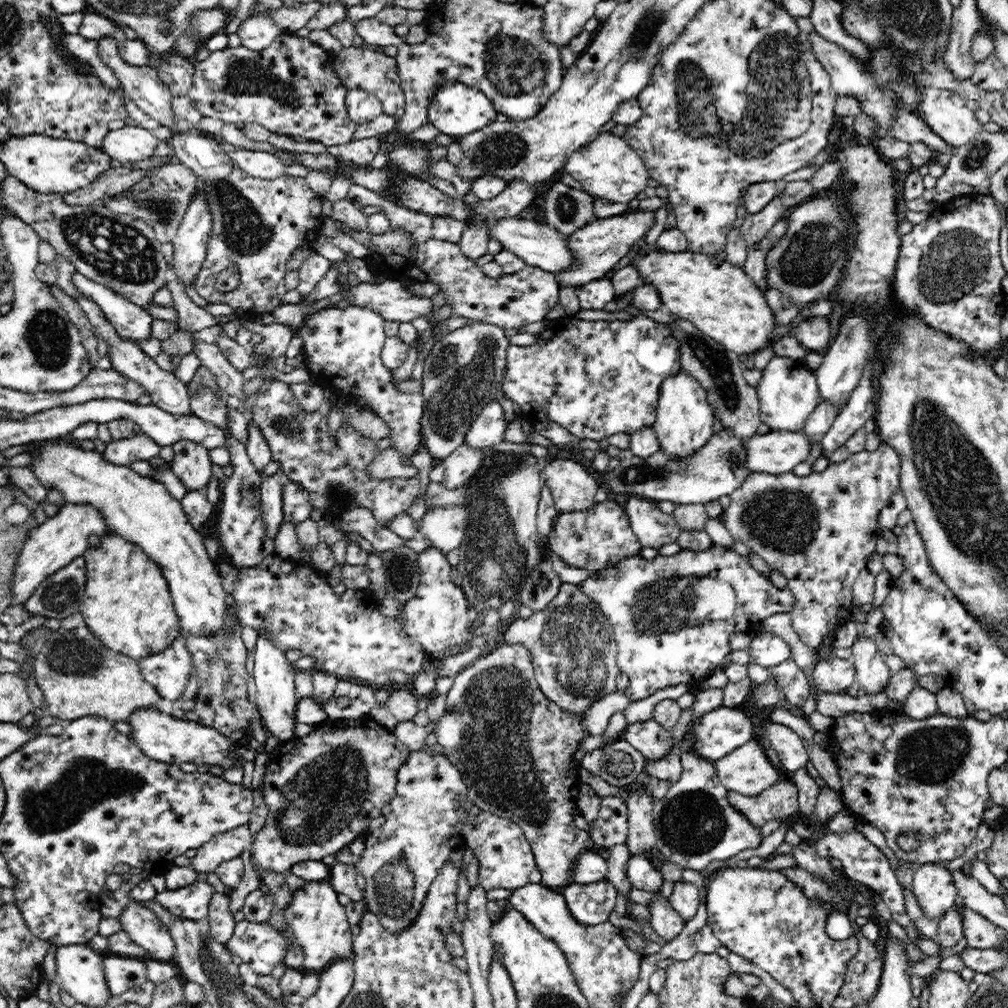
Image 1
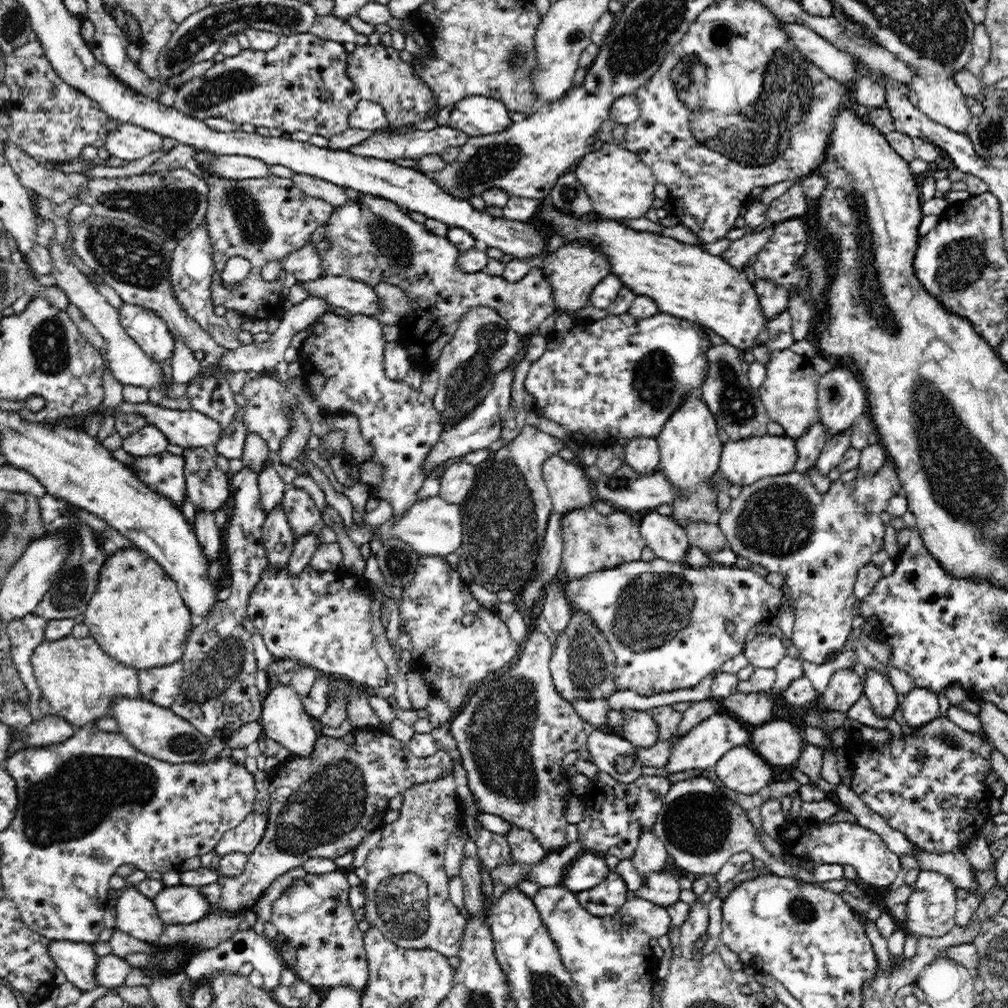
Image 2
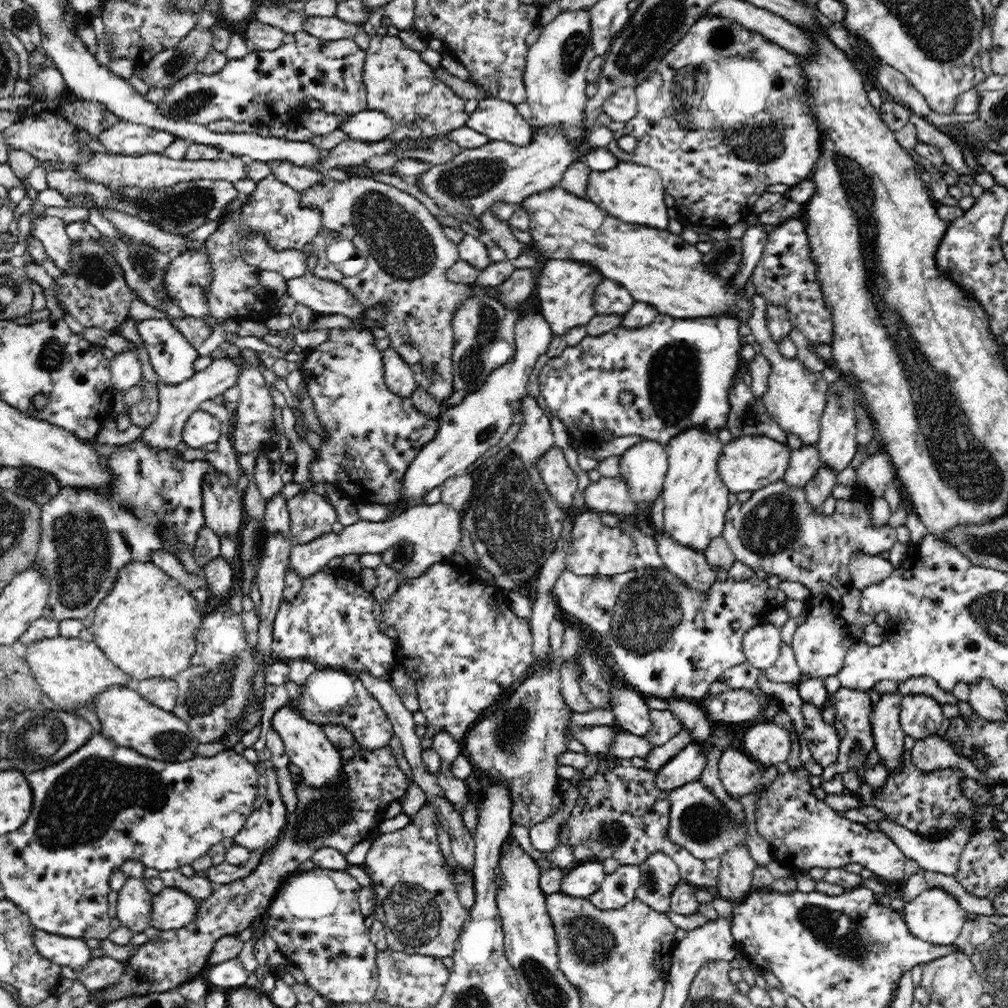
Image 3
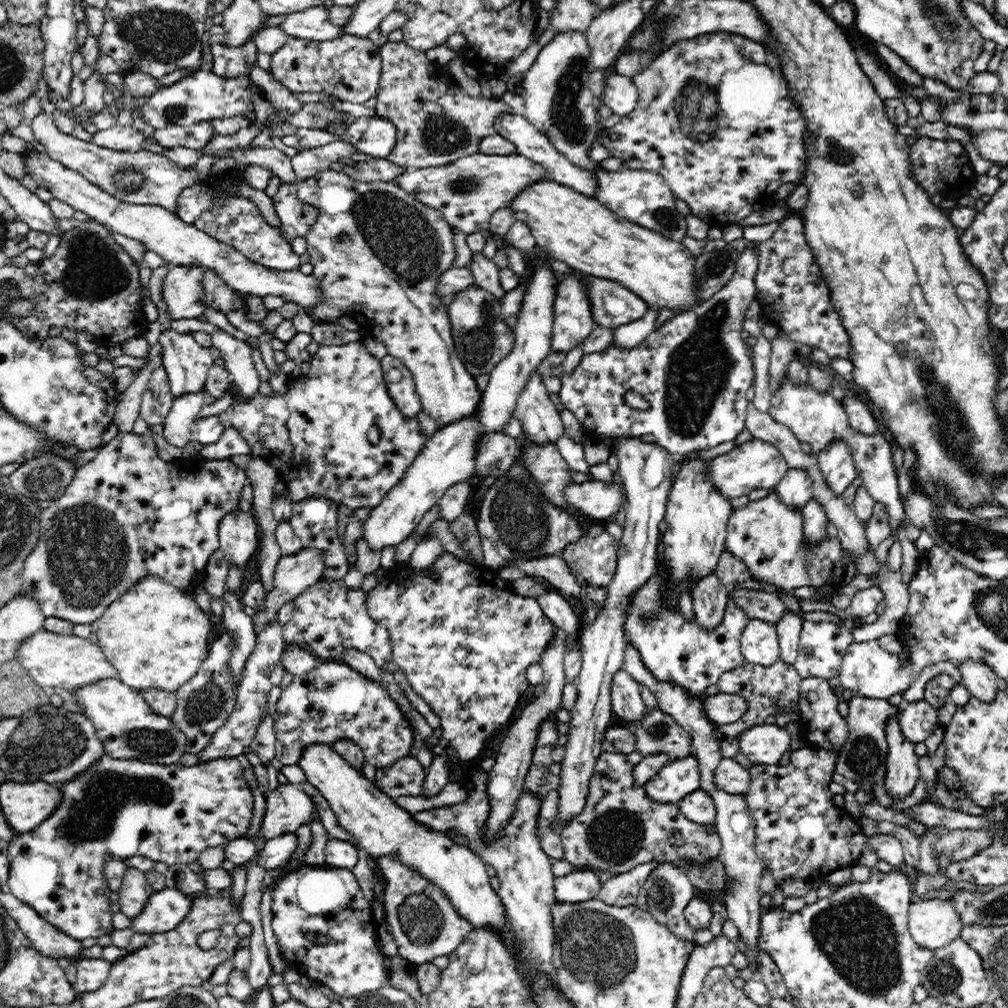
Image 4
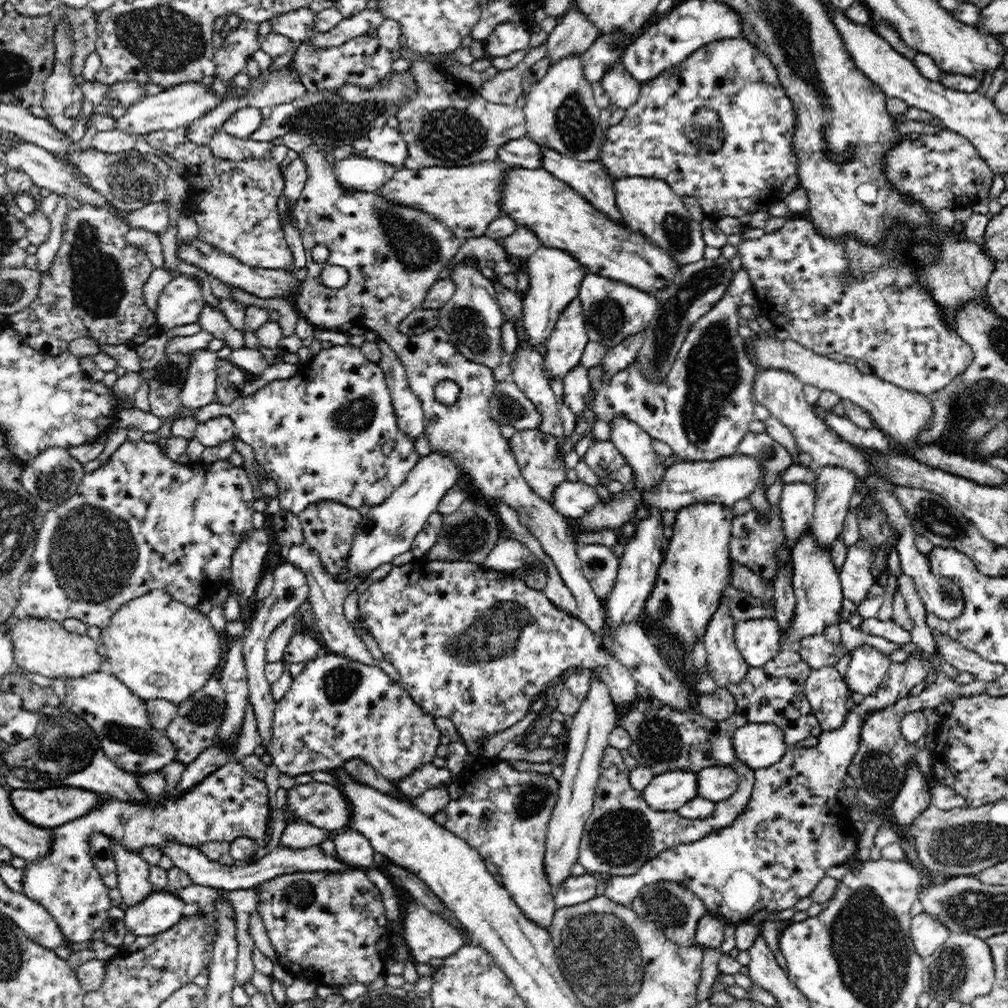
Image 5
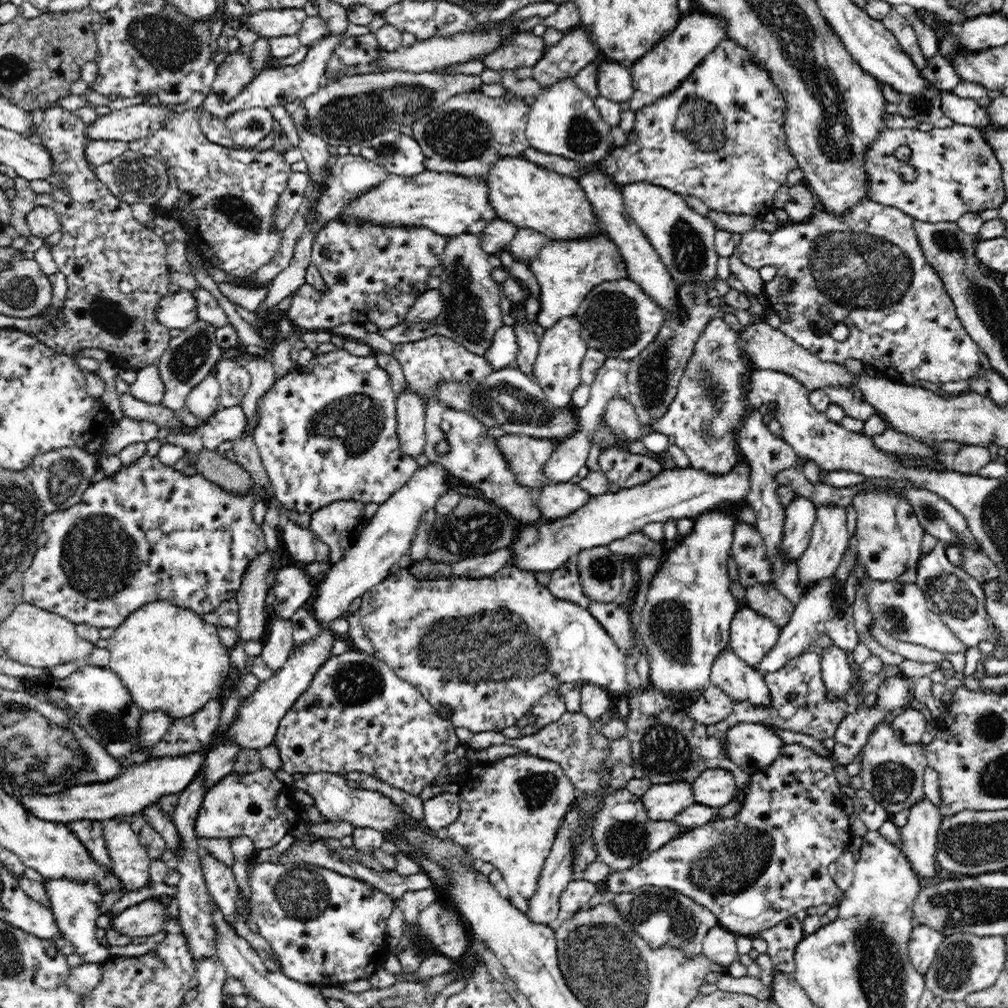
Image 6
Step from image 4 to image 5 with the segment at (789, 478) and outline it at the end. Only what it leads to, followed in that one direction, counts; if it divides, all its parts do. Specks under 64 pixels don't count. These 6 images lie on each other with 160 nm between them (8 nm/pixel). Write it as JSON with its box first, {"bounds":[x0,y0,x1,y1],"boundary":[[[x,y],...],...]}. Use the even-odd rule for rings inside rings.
{"bounds":[776,482,815,548],"boundary":[[[806,482],[779,485],[782,492],[776,506],[782,519],[782,528],[792,548],[813,522],[815,488]]]}

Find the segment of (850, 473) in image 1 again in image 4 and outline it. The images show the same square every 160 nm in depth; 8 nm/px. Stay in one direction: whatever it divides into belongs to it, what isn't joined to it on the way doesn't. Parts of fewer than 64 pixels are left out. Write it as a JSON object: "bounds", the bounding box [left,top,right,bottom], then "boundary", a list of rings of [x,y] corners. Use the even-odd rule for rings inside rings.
{"bounds":[725,491,853,678],"boundary":[[[775,491],[770,492],[764,498],[750,501],[745,506],[732,511],[725,540],[727,551],[742,560],[749,568],[751,576],[758,577],[762,583],[770,583],[787,591],[800,588],[800,586],[824,586],[828,578],[832,576],[835,564],[841,559],[843,548],[838,537],[828,537],[828,535],[817,542],[817,545],[810,545],[802,531],[802,526],[804,526],[802,518],[801,511],[782,503]],[[804,621],[793,665],[802,678],[839,676],[842,658],[852,642],[853,634],[846,627]]]}

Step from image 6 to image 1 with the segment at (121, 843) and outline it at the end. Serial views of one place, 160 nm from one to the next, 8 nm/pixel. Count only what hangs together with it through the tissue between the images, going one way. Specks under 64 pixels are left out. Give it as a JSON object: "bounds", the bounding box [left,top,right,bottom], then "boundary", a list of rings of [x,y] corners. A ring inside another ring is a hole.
{"bounds":[118,899,174,962],"boundary":[[[127,899],[118,920],[122,923],[122,930],[126,931],[138,946],[142,946],[152,959],[173,962],[174,939],[166,925],[148,906]]]}

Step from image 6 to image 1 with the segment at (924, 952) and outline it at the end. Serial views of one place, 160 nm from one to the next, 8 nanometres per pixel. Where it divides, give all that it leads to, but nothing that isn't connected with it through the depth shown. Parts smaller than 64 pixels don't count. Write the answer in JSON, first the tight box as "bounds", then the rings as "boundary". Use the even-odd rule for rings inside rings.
{"bounds":[911,863,958,921],"boundary":[[[924,863],[913,874],[911,890],[930,920],[939,921],[958,902],[952,872],[938,863]]]}

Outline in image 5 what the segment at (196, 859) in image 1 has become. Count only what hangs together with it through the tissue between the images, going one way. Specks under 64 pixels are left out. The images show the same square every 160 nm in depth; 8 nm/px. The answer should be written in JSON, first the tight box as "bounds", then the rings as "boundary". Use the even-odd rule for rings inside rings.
{"bounds":[284,781,350,832],"boundary":[[[312,781],[306,784],[297,784],[287,790],[287,809],[284,821],[290,825],[290,818],[298,819],[300,823],[308,823],[314,827],[330,832],[338,832],[350,824],[350,803],[338,787],[328,783]]]}

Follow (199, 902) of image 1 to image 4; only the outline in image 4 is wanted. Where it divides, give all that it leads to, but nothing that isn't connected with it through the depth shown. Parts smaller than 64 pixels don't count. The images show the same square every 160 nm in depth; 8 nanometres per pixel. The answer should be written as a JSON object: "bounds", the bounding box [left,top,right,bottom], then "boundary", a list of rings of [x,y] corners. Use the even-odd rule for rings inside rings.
{"bounds":[131,888,192,935],"boundary":[[[175,888],[155,891],[142,908],[142,912],[131,919],[134,932],[153,935],[176,928],[190,912],[192,899]]]}

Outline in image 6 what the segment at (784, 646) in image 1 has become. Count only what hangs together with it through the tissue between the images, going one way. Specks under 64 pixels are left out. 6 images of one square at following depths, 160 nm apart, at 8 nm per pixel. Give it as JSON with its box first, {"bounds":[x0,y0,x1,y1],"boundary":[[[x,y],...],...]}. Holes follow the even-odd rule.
{"bounds":[729,607,780,667],"boundary":[[[744,607],[737,610],[732,619],[729,646],[741,661],[754,667],[772,650],[780,630],[774,621]]]}

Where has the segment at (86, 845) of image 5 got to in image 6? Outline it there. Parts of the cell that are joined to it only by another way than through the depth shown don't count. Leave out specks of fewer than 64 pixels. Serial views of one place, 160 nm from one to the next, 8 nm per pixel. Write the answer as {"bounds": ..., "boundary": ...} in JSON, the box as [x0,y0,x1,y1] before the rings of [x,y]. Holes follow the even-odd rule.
{"bounds":[44,767,304,966],"boundary":[[[265,767],[249,774],[223,776],[205,792],[194,824],[196,837],[232,840],[246,836],[253,841],[256,850],[270,848],[301,822],[299,814],[304,812],[304,806],[291,797],[292,789]],[[45,877],[44,890],[50,900],[51,911],[57,922],[60,936],[72,942],[76,954],[84,958],[84,963],[102,966],[110,957],[108,945],[96,938],[96,918],[100,916],[100,904],[106,891],[94,881],[72,881],[70,879],[50,879]]]}

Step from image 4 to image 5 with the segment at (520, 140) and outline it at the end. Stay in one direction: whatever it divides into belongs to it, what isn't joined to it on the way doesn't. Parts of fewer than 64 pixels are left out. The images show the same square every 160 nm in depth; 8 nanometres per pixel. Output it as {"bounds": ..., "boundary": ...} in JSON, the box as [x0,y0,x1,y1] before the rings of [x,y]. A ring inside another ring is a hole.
{"bounds":[539,145,626,226],"boundary":[[[539,145],[539,149],[541,150],[541,167],[544,168],[544,170],[547,170],[552,176],[558,177],[558,180],[571,186],[578,194],[581,194],[591,206],[594,206],[598,212],[606,214],[606,216],[617,224],[626,226],[615,201],[615,179],[608,174],[608,171],[600,160],[579,161],[575,158],[557,153],[546,147],[546,145]]]}

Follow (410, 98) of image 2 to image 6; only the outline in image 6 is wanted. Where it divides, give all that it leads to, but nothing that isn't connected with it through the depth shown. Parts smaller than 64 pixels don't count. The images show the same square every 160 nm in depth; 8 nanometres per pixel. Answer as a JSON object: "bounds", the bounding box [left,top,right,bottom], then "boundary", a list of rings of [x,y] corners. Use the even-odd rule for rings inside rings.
{"bounds":[411,92,530,177],"boundary":[[[461,92],[412,122],[411,136],[420,145],[428,170],[484,177],[502,156],[519,156],[530,148],[525,133],[529,110],[530,106],[521,97],[506,100],[488,97],[482,92]]]}

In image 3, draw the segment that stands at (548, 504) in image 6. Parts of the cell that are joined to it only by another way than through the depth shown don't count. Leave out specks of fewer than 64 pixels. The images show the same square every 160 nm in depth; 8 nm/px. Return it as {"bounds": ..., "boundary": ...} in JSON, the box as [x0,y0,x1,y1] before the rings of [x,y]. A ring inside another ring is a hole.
{"bounds":[584,475,638,514],"boundary":[[[622,475],[612,478],[601,476],[584,490],[584,498],[589,510],[600,514],[638,514],[638,505],[630,497],[628,484]]]}

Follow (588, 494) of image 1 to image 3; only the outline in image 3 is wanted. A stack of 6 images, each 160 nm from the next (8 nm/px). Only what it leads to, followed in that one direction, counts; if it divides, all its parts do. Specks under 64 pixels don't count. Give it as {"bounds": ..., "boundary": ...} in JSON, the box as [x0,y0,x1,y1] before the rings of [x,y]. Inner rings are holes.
{"bounds":[535,447,578,511],"boundary":[[[560,447],[550,448],[538,458],[535,465],[550,495],[563,509],[569,511],[574,502],[574,494],[578,490],[578,477],[562,452]]]}

